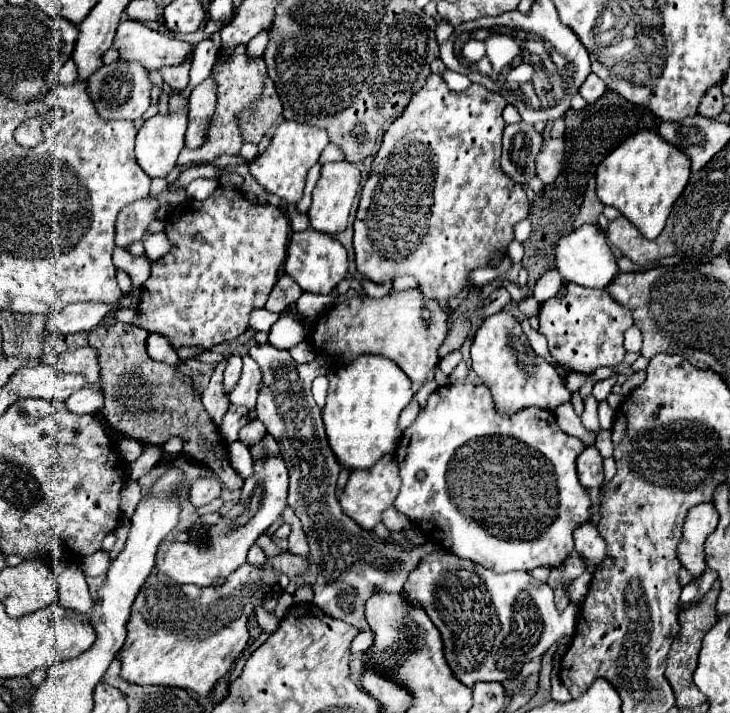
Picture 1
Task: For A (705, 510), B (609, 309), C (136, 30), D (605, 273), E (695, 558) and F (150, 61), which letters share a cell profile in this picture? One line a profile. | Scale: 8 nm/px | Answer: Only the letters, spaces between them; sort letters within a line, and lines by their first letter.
A E
B
C F
D

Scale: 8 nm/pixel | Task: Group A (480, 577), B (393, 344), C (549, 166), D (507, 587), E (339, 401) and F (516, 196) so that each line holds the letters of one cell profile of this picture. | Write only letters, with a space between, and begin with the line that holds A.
A D
B
C
E
F

